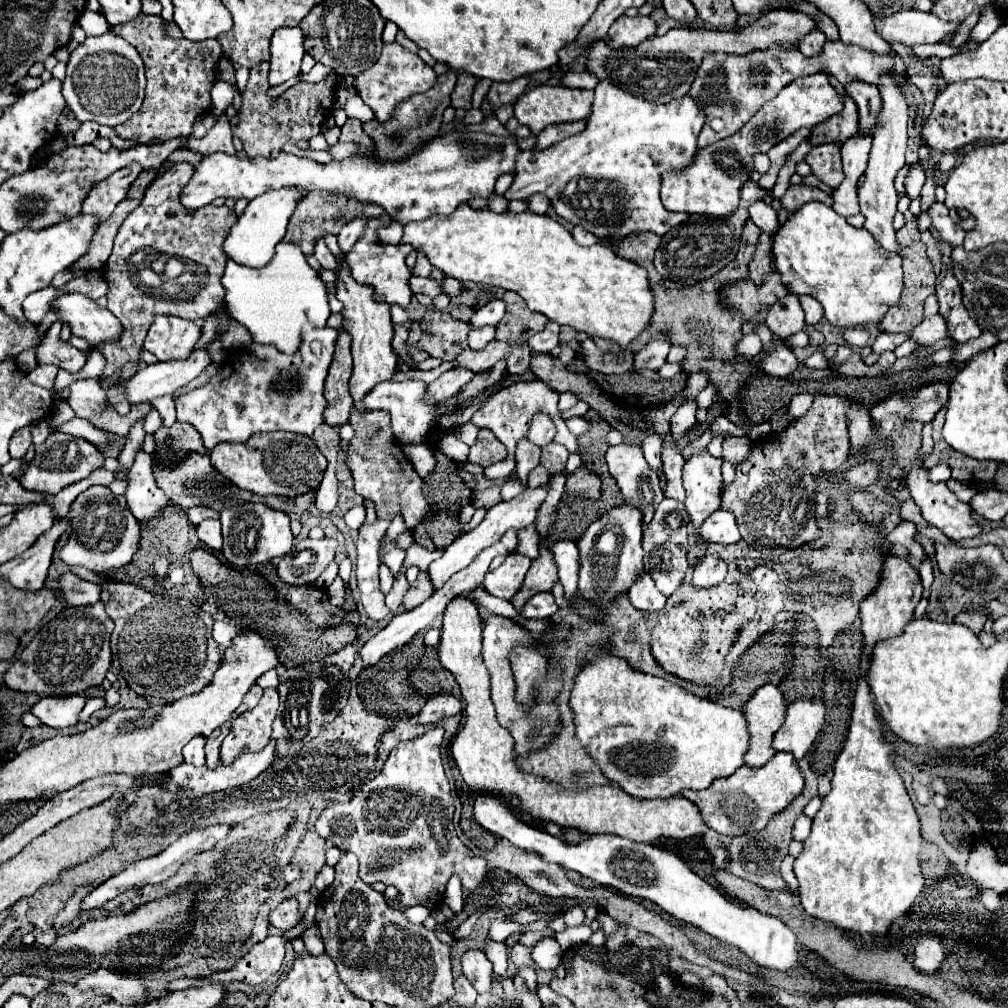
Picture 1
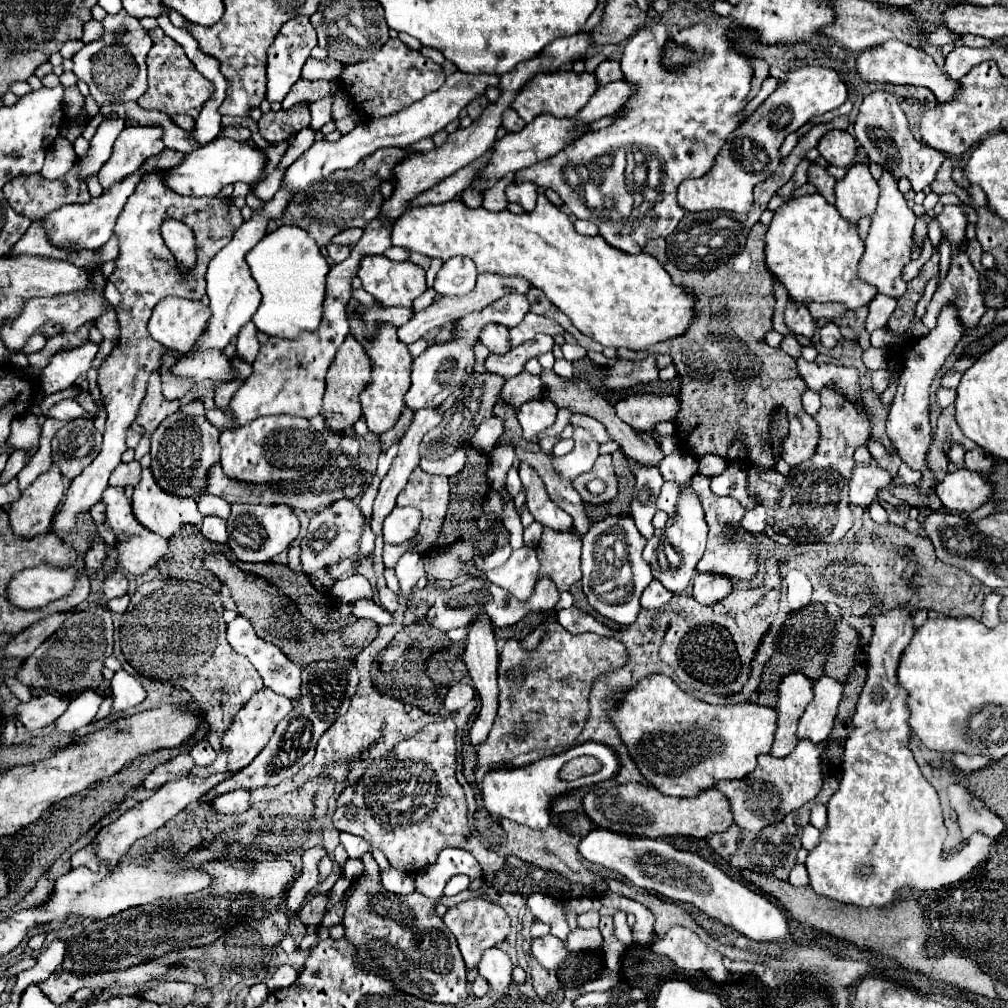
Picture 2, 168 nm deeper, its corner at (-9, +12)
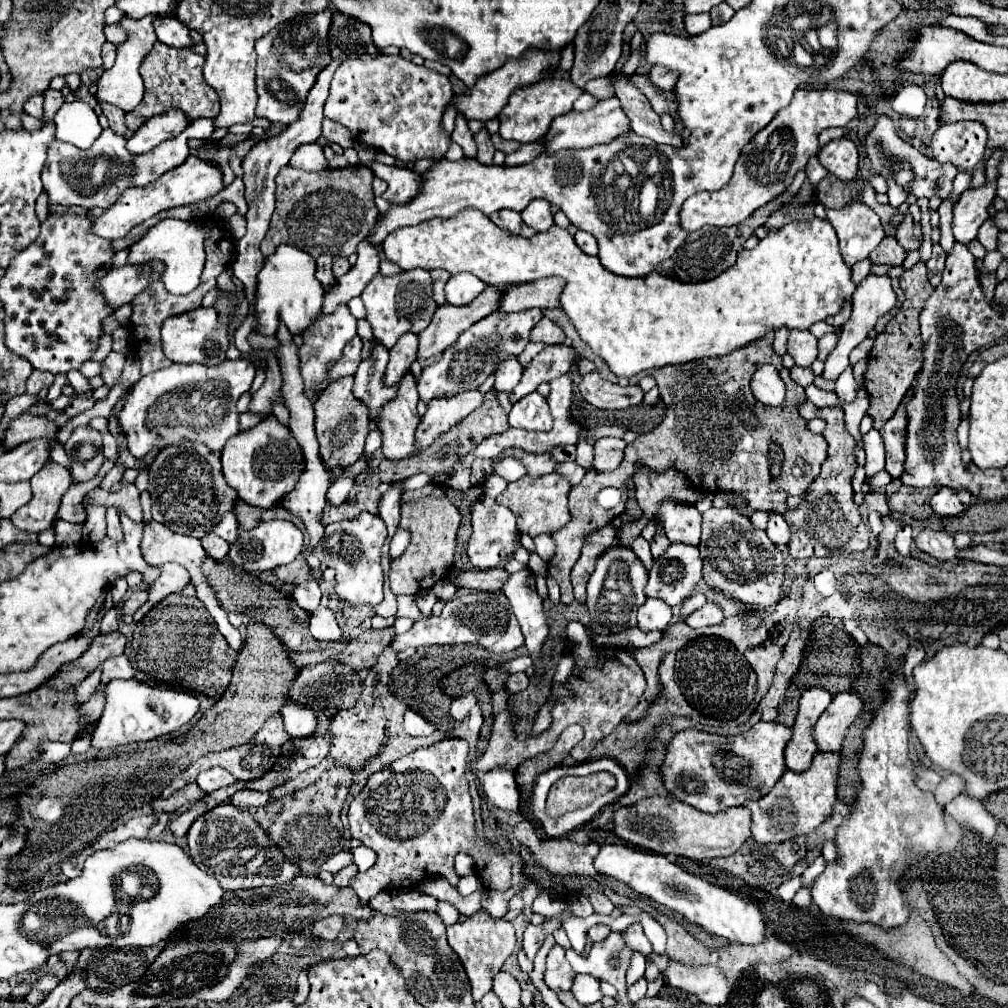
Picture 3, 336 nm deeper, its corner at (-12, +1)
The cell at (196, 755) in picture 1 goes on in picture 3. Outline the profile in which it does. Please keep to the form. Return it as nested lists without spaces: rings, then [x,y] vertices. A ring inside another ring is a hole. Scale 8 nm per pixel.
[[[213,767],[213,769],[209,769],[209,771],[199,773],[195,783],[199,785],[201,791],[211,793],[211,791],[215,791],[215,789],[229,787],[229,785],[233,785],[235,781],[237,781],[237,779],[235,779],[231,773],[227,773],[225,769],[221,769],[221,767]]]

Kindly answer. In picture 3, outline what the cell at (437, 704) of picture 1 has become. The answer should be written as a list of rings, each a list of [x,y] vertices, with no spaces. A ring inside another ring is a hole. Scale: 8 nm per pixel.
[[[473,693],[463,695],[459,699],[453,699],[453,703],[451,703],[451,715],[453,715],[453,719],[461,721],[461,715],[467,715],[475,703],[477,703],[477,699],[475,699]]]

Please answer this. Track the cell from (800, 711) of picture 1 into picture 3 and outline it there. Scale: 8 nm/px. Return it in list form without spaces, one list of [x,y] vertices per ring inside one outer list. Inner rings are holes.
[[[837,693],[829,709],[819,717],[813,733],[819,751],[841,751],[849,725],[863,713],[863,699],[857,693]]]

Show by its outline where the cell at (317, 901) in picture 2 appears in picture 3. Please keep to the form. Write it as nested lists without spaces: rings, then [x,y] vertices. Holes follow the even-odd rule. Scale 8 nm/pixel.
[[[331,915],[331,917],[325,917],[321,921],[317,921],[313,925],[313,935],[319,937],[319,939],[337,939],[339,931],[343,929],[343,917],[341,915]]]

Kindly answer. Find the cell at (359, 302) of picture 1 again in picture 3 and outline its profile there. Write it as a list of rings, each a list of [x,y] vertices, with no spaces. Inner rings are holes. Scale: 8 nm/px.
[[[411,373],[399,383],[397,397],[381,409],[377,427],[383,433],[383,453],[387,459],[409,459],[417,455],[415,431],[421,421],[417,413],[417,385]]]

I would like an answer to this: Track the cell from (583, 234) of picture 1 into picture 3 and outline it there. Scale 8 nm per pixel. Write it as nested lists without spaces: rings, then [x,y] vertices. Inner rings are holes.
[[[577,231],[575,233],[575,243],[579,245],[579,249],[587,255],[597,255],[597,241],[591,233],[587,231]]]

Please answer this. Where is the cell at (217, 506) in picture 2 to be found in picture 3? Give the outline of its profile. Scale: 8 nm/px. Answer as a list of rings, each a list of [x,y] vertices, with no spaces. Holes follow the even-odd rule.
[[[227,513],[221,519],[221,523],[215,527],[215,533],[219,537],[223,537],[229,545],[233,545],[237,541],[237,519],[235,519],[235,515],[233,513]]]

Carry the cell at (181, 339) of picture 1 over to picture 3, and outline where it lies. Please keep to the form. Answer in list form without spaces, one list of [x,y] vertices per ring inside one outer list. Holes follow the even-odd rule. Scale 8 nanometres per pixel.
[[[199,307],[177,317],[169,317],[161,329],[161,337],[165,355],[175,363],[201,363],[213,367],[227,359],[225,353],[229,347],[229,333],[227,325],[221,323],[219,311],[215,307]]]

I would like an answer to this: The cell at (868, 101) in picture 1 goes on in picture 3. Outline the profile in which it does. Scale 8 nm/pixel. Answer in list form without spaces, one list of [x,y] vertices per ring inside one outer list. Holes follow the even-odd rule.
[[[887,115],[879,117],[875,129],[867,135],[865,151],[867,151],[867,157],[871,159],[873,169],[881,177],[885,177],[885,181],[889,185],[887,195],[889,195],[889,205],[891,207],[899,207],[901,203],[905,203],[909,199],[909,195],[925,197],[925,199],[939,197],[943,201],[951,197],[953,179],[959,173],[957,167],[955,165],[949,165],[949,163],[939,163],[935,159],[929,159],[929,157],[921,155],[913,145],[909,145],[907,141],[903,141],[897,135],[895,123]]]

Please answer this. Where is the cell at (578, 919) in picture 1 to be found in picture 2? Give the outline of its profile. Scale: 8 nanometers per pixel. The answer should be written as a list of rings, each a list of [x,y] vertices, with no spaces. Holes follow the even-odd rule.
[[[590,910],[590,912],[584,912],[578,916],[580,928],[594,928],[594,926],[598,926],[598,922],[600,922],[600,914],[596,910]]]

